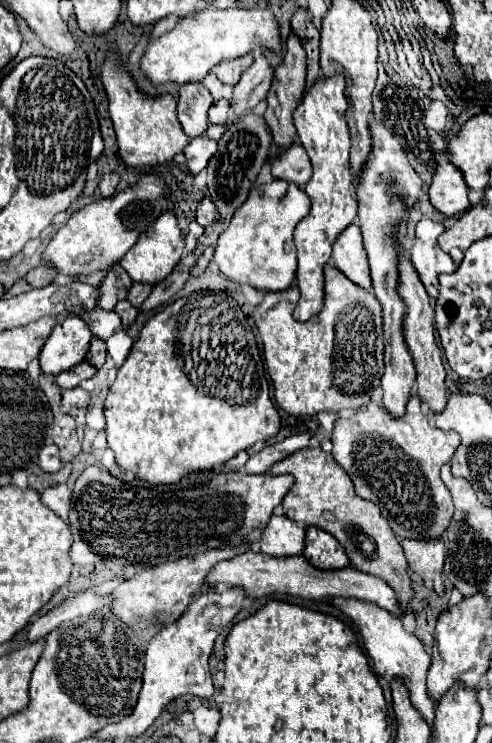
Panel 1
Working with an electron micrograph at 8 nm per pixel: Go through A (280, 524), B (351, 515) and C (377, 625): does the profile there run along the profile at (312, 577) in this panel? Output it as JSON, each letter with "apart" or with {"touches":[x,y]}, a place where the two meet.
{"A":{"touches":[278,556]},"B":{"touches":[385,582]},"C":{"touches":[368,601]}}

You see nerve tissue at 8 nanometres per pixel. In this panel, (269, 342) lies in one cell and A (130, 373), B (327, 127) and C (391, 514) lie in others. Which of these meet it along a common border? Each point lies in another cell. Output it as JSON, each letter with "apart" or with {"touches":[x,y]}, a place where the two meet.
{"A":{"touches":[264,366]},"B":{"touches":[324,281]},"C":{"touches":[362,407]}}

